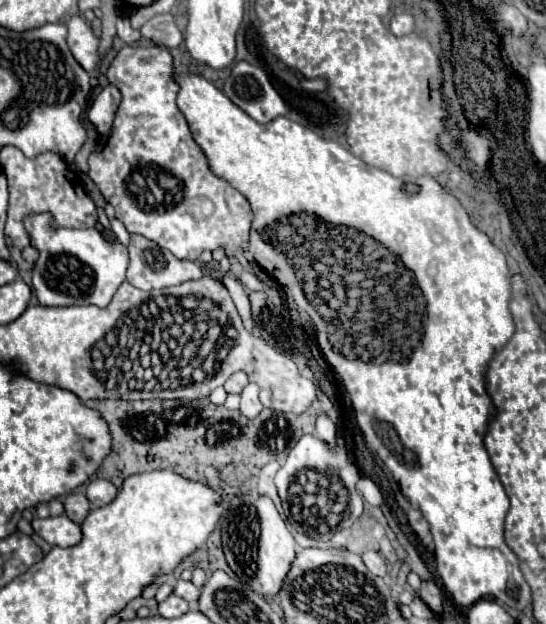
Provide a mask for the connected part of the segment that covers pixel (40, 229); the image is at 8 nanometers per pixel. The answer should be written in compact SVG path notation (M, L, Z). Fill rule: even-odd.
M30 213L24 217L24 227L30 235L30 245L38 249L40 257L34 263L32 271L32 287L42 305L48 307L66 307L66 305L98 305L106 307L120 287L120 283L126 279L126 267L128 267L128 249L122 245L116 237L104 235L100 229L68 229L60 227L52 221L50 213Z

